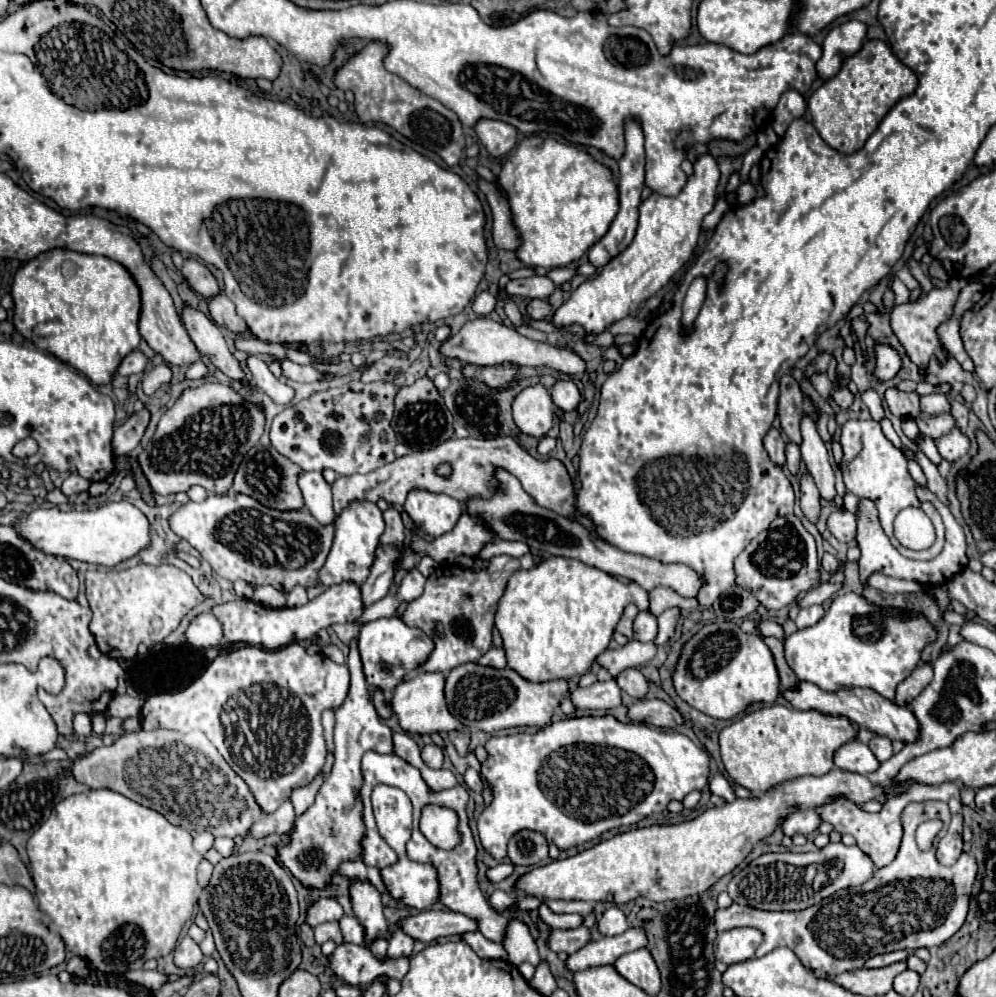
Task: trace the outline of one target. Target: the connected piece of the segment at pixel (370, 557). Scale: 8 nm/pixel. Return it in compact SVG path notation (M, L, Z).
M352 503L336 521L336 537L330 549L330 555L321 568L318 577L324 587L330 587L342 582L358 583L366 581L370 575L370 563L374 563L374 551L378 547L378 539L384 533L384 519L382 511L374 503Z

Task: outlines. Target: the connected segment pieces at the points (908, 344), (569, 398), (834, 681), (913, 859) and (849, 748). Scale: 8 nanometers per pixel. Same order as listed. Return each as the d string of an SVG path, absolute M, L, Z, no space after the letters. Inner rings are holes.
M946 287L946 289L932 289L930 293L926 293L924 297L920 297L918 301L912 301L912 303L904 303L904 305L896 305L894 311L892 311L892 329L896 333L896 337L900 339L900 343L904 345L908 357L918 363L920 367L920 373L924 373L928 361L931 357L936 357L940 363L946 361L948 357L948 351L944 349L940 337L938 337L938 327L952 317L952 311L954 311L954 303L956 303L956 297L958 297L958 289L956 287Z
M556 381L550 395L554 405L562 411L574 411L580 403L580 393L574 381Z
M844 593L832 601L816 625L786 637L784 655L798 679L810 681L824 691L868 687L886 699L894 699L896 685L916 669L922 647L934 639L936 631L922 617L904 623L898 611L890 615L856 593Z
M930 801L930 803L912 803L904 809L904 813L902 813L904 837L902 837L900 851L890 865L876 871L874 879L870 879L866 885L852 887L852 913L850 913L850 889L836 891L832 897L822 899L818 905L808 907L804 911L796 911L796 913L760 911L754 907L732 903L728 909L718 909L714 913L716 931L720 933L726 929L734 929L734 927L756 927L764 933L764 941L758 947L756 957L762 957L762 955L774 951L776 947L790 947L798 955L798 959L802 959L802 963L806 963L806 967L810 967L810 971L822 971L822 975L826 973L832 977L838 973L844 973L844 971L864 967L866 959L870 959L874 955L882 955L882 953L890 953L890 951L898 951L898 949L918 949L918 947L942 945L966 921L970 893L972 893L972 885L976 881L978 865L970 853L962 853L956 865L944 867L934 857L934 851L920 851L914 841L914 831L920 823L924 823L928 819L942 819L944 821L942 833L944 833L944 829L950 825L948 805L942 801Z
M850 741L836 751L834 765L842 771L858 771L860 775L868 775L880 767L880 761L874 757L868 745L860 741Z

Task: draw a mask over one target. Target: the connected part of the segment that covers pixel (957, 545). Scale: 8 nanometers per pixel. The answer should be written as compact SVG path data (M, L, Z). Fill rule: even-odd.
M916 485L916 495L920 501L930 501L936 511L940 513L944 525L946 525L946 545L944 551L932 559L932 561L914 561L914 559L906 559L904 555L900 555L894 545L890 543L890 539L886 537L886 533L882 531L880 523L878 523L878 509L874 507L874 501L870 499L860 499L858 501L858 511L856 511L856 521L858 521L858 529L856 529L856 543L860 547L860 559L858 559L858 567L860 567L860 579L864 579L864 585L868 585L868 579L874 573L882 573L888 575L892 579L906 579L906 581L916 581L924 587L940 587L944 583L948 583L958 571L964 571L968 565L968 557L966 557L966 541L964 541L964 531L962 527L956 523L956 519L952 517L952 513L948 511L948 507L928 489L928 487L920 487Z

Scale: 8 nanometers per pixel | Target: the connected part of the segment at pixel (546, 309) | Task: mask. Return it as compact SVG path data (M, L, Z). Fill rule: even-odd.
M532 299L528 305L528 315L530 319L546 319L554 313L550 301L542 301L542 299Z

